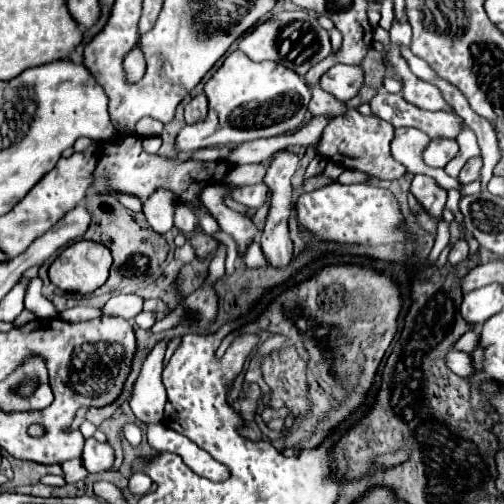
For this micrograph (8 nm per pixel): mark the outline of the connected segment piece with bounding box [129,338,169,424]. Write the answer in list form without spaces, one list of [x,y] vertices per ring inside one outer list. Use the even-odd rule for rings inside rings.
[[[163,338],[153,346],[133,384],[133,394],[129,404],[136,419],[143,424],[157,424],[163,418],[167,394],[161,382],[161,370],[163,370],[163,356],[167,344],[169,340]]]

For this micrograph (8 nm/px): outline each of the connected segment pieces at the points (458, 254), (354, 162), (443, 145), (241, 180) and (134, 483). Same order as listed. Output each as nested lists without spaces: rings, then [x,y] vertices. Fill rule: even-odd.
[[[461,238],[461,240],[453,246],[453,250],[451,250],[451,254],[449,254],[449,262],[451,262],[451,264],[459,264],[461,260],[467,258],[467,254],[469,254],[469,244],[467,244],[465,238]]]
[[[347,110],[343,116],[333,118],[325,126],[319,154],[331,162],[341,164],[343,168],[361,170],[379,180],[399,180],[407,172],[407,168],[401,162],[393,160],[393,156],[391,156],[389,144],[393,140],[393,132],[395,132],[395,128],[389,122],[385,122],[373,114],[363,116],[357,110]]]
[[[437,138],[437,140],[431,140],[431,144],[423,152],[423,162],[433,168],[445,168],[445,164],[453,160],[457,152],[459,152],[459,146],[455,140]]]
[[[245,164],[231,168],[225,182],[235,184],[235,186],[245,186],[245,184],[259,184],[263,182],[265,176],[265,166],[263,164]]]
[[[135,472],[135,474],[129,478],[129,490],[131,490],[133,494],[147,494],[152,484],[152,479],[147,476],[147,474],[143,474],[143,472]]]

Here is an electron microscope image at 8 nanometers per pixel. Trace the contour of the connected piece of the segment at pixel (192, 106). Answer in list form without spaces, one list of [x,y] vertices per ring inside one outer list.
[[[199,94],[191,98],[191,102],[185,106],[185,122],[195,124],[205,120],[205,116],[207,116],[207,98],[205,94]]]

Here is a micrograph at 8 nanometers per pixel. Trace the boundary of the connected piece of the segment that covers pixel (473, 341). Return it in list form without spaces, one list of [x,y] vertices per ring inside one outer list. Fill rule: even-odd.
[[[469,330],[469,332],[465,332],[465,336],[461,336],[459,340],[457,340],[457,351],[461,352],[473,352],[475,348],[477,348],[477,344],[479,344],[479,334],[477,332],[473,332],[473,330]]]

